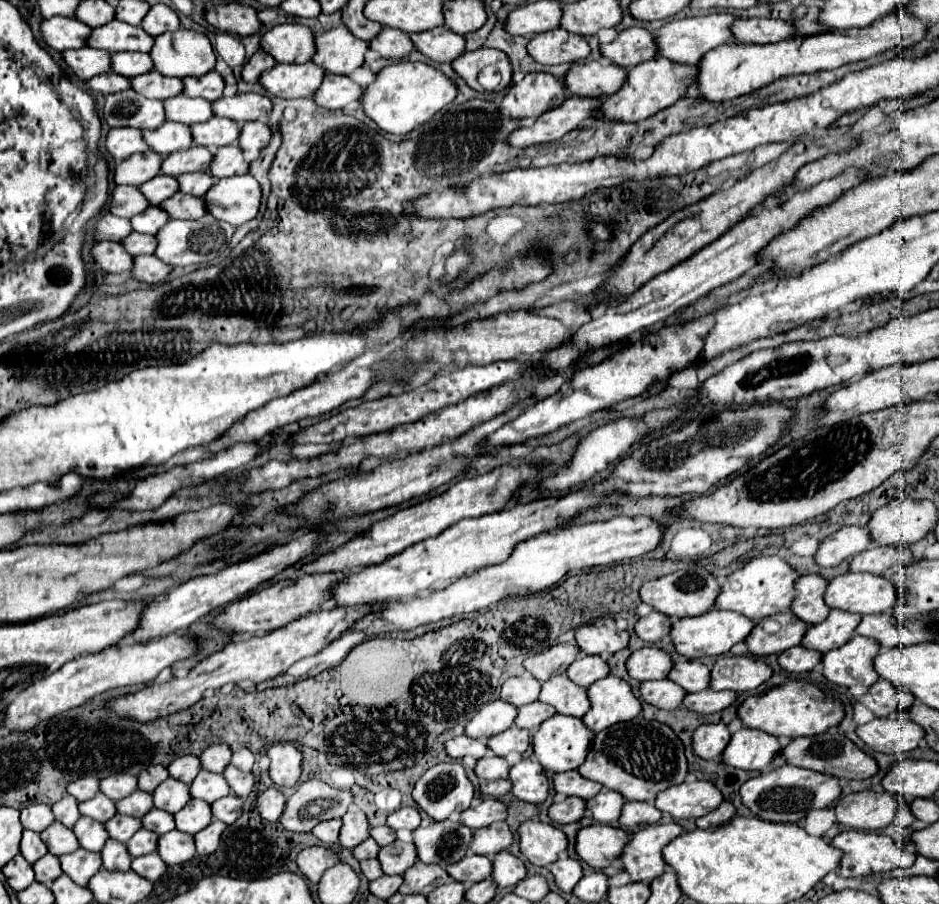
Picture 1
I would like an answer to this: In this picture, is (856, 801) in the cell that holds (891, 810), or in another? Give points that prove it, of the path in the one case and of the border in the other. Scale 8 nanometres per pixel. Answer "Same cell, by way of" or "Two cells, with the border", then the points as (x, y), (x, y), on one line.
Same cell, by way of (868, 817)

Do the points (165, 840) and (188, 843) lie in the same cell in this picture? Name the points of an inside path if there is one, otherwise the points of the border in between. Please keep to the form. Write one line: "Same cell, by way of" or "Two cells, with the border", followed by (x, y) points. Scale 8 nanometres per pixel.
Same cell, by way of (186, 848)

